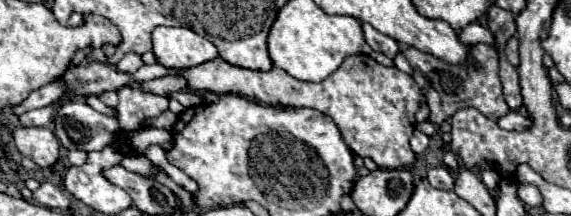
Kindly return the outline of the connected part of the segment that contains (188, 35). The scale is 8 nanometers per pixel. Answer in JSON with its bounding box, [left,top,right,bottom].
[152,26,218,68]

